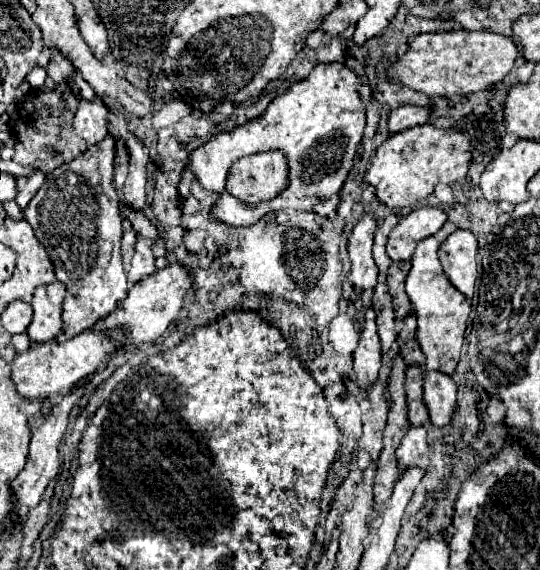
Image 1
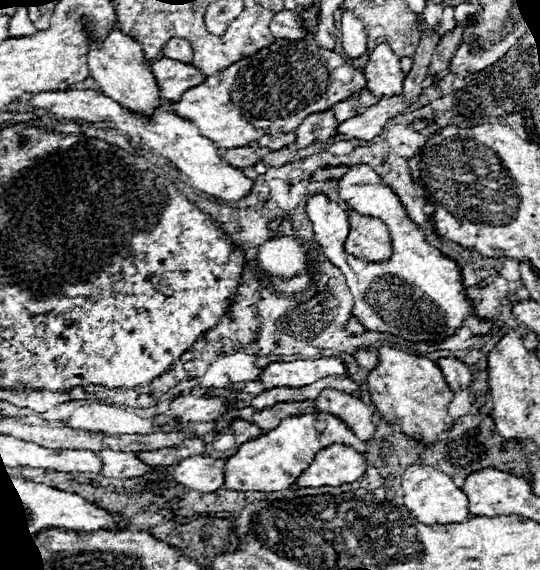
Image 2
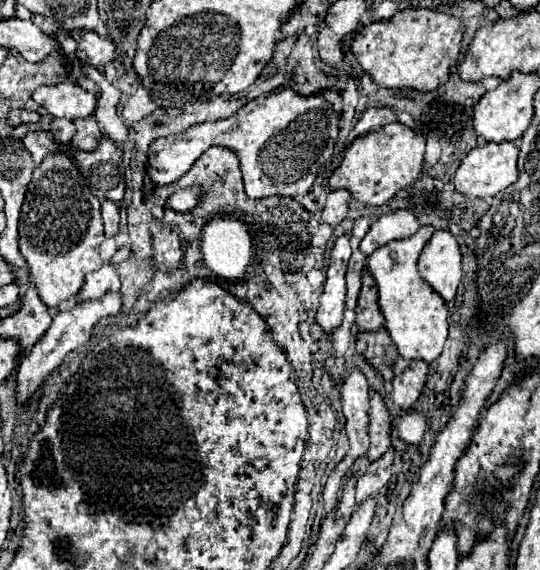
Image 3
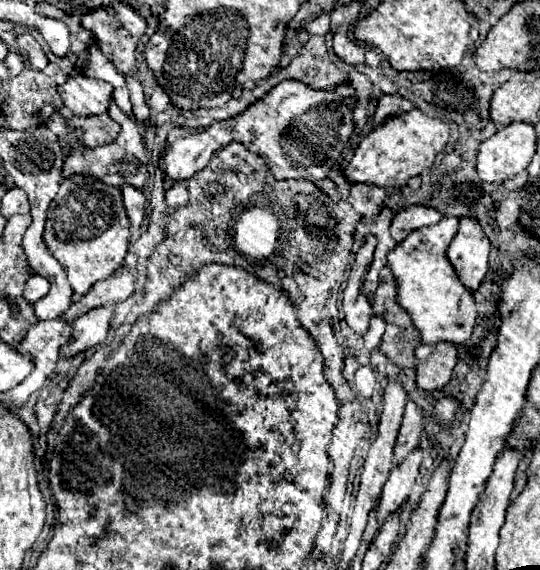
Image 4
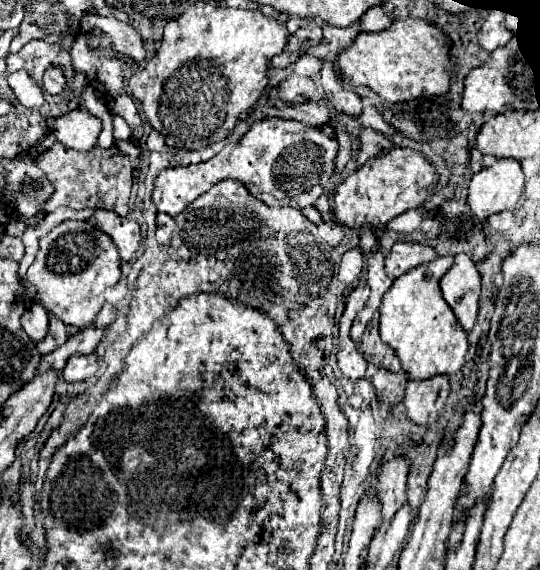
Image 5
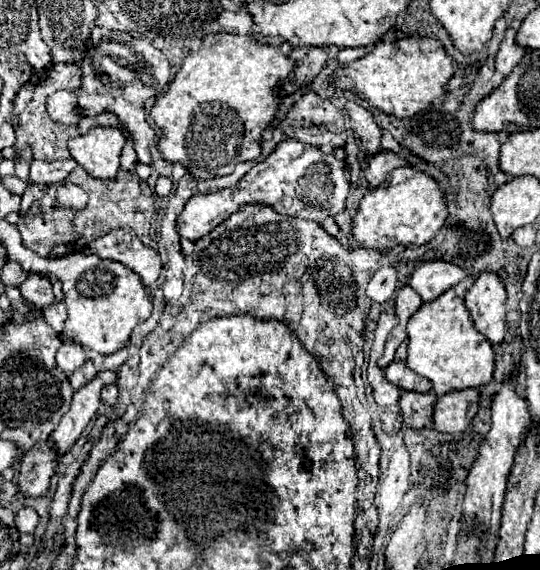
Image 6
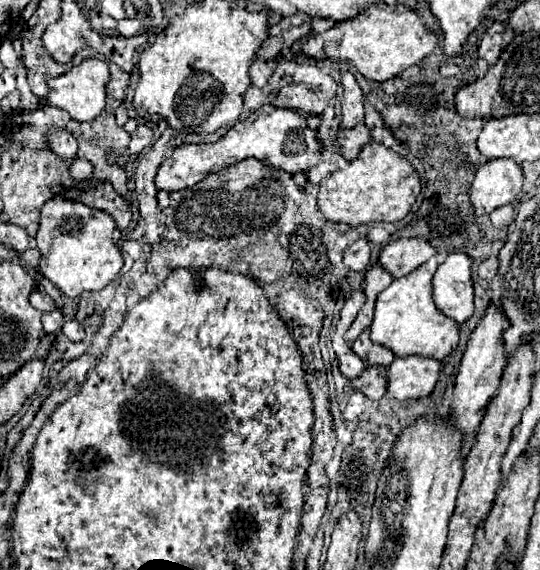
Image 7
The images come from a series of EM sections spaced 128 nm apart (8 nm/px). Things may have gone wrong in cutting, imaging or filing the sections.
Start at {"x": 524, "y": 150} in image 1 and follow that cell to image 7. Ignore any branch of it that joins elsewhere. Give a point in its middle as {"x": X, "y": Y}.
{"x": 497, "y": 183}

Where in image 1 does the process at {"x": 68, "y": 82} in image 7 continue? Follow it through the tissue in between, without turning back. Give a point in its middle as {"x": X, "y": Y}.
{"x": 91, "y": 118}

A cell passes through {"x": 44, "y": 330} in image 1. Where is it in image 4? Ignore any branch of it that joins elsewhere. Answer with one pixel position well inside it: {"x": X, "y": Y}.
{"x": 44, "y": 339}

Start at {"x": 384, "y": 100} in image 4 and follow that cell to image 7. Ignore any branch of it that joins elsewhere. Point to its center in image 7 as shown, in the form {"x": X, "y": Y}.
{"x": 351, "y": 141}

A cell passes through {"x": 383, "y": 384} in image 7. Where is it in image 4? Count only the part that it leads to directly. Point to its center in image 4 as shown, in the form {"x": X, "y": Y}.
{"x": 399, "y": 344}

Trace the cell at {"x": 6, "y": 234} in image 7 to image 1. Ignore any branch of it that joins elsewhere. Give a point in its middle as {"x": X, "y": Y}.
{"x": 28, "y": 186}

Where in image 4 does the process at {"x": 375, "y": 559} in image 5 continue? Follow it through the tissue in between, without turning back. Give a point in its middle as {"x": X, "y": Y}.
{"x": 399, "y": 486}

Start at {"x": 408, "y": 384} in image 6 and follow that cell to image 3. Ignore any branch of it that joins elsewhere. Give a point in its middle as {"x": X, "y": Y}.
{"x": 368, "y": 317}

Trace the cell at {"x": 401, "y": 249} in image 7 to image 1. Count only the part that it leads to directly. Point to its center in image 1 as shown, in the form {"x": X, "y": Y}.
{"x": 424, "y": 222}

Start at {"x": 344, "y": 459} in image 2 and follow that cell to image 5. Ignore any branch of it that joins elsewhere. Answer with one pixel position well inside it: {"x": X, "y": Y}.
{"x": 461, "y": 288}

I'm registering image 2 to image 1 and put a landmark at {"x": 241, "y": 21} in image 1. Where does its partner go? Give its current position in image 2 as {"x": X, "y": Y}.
{"x": 520, "y": 197}

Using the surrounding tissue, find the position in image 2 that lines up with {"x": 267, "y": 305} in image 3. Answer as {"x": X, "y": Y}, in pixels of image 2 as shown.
{"x": 238, "y": 315}

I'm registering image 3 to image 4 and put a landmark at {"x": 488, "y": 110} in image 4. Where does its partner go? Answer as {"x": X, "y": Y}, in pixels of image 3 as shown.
{"x": 464, "y": 131}

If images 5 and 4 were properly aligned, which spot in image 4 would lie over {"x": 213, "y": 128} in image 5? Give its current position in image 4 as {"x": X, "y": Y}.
{"x": 219, "y": 95}

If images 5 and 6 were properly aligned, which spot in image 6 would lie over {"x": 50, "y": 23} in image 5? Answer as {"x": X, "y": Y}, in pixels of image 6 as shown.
{"x": 68, "y": 52}

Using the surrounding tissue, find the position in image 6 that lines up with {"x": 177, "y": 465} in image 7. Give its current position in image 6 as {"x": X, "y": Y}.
{"x": 220, "y": 514}

